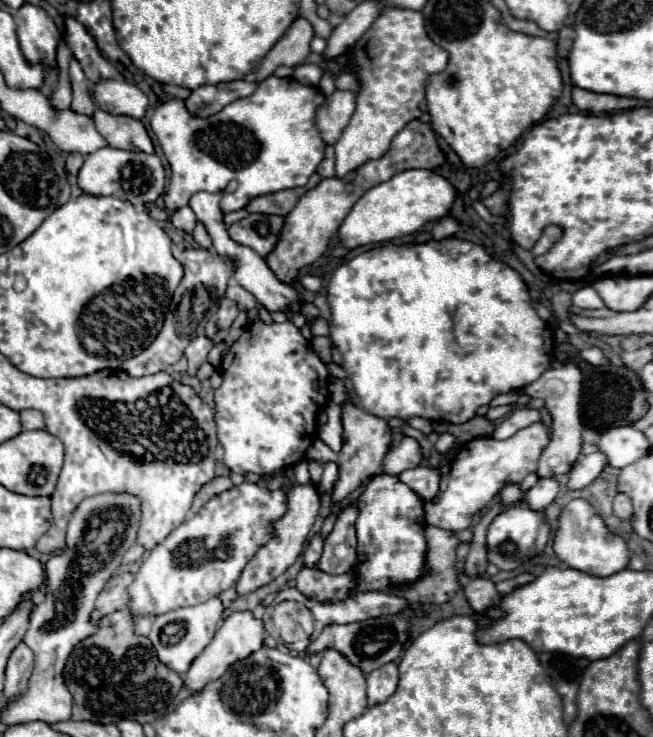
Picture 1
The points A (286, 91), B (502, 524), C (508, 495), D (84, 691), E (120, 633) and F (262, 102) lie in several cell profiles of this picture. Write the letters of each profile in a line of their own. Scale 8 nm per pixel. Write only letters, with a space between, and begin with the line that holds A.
A F
B
C
D E

